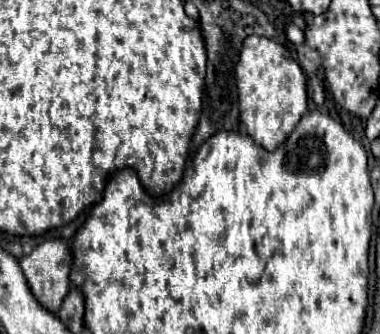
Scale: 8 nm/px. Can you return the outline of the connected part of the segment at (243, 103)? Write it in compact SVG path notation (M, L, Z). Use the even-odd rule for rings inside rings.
M249 35L243 39L241 57L235 65L235 81L241 123L255 143L275 151L307 113L307 77L287 47L267 37Z

